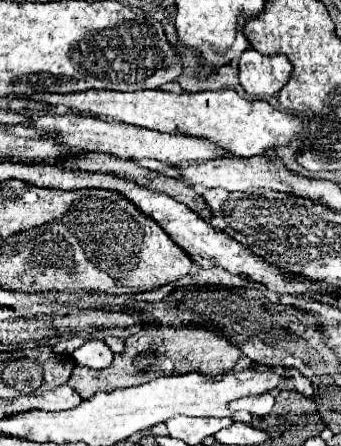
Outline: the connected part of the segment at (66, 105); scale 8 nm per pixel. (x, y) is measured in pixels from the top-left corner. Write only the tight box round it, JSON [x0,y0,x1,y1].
[27,89,301,157]

